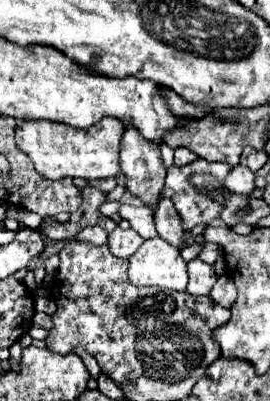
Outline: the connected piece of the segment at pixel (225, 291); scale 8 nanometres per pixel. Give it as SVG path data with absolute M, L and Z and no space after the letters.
M221 275L211 291L211 297L223 305L223 307L231 307L235 297L237 297L237 291L235 291L235 285L233 285L233 279L227 277L227 275Z

